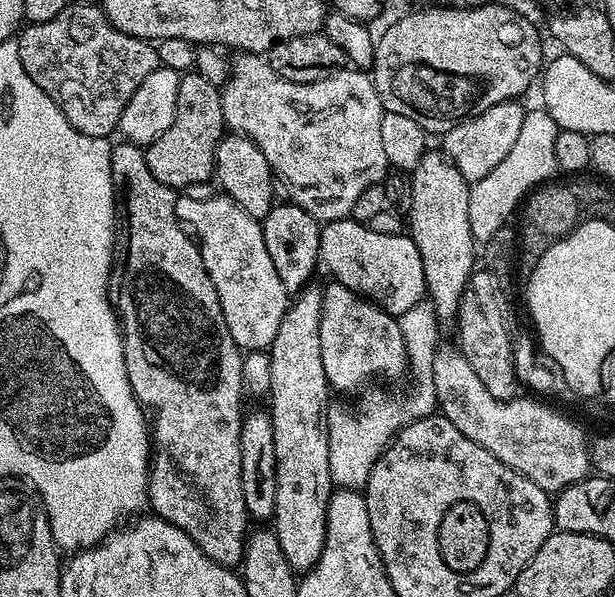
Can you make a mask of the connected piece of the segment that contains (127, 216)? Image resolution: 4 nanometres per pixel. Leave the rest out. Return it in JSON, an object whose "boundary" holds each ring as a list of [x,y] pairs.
{"boundary":[[[127,142],[115,143],[110,149],[110,161],[112,162],[112,186],[114,187],[114,202],[116,205],[116,259],[112,265],[110,273],[110,303],[116,309],[118,323],[122,329],[122,349],[126,355],[126,369],[128,370],[128,378],[130,385],[134,391],[134,396],[147,409],[158,408],[158,413],[152,416],[152,463],[148,469],[148,504],[152,509],[153,515],[159,516],[161,520],[166,520],[172,526],[176,526],[180,530],[184,530],[188,534],[188,538],[192,538],[192,542],[196,542],[196,546],[200,546],[200,550],[204,550],[204,554],[208,554],[208,558],[212,558],[217,564],[222,564],[225,568],[237,569],[242,562],[242,555],[246,553],[246,537],[248,535],[247,510],[244,504],[244,490],[241,489],[241,426],[244,417],[244,409],[242,410],[242,392],[244,393],[244,377],[242,375],[242,362],[244,359],[243,349],[239,348],[238,343],[232,338],[232,334],[228,330],[228,322],[224,322],[224,310],[220,310],[220,294],[216,294],[216,286],[212,286],[212,278],[208,278],[208,270],[204,266],[204,258],[202,250],[198,247],[193,235],[184,227],[181,220],[176,215],[176,202],[178,196],[175,189],[164,186],[164,182],[160,182],[148,170],[148,162],[146,161],[145,151],[137,144]]]}

